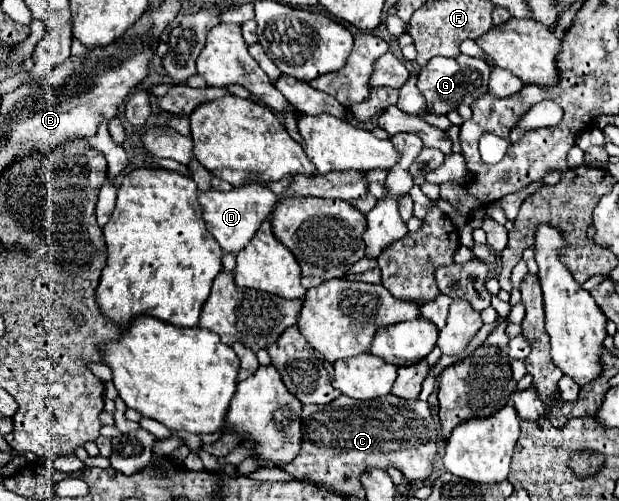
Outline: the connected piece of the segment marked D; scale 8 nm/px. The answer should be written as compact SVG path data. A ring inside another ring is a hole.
M252 180L248 186L242 186L230 192L218 192L218 190L198 192L198 202L204 208L206 228L214 236L214 240L220 244L222 252L238 254L238 250L242 250L254 238L258 226L270 218L274 204L278 202L278 196L270 192L266 184Z

